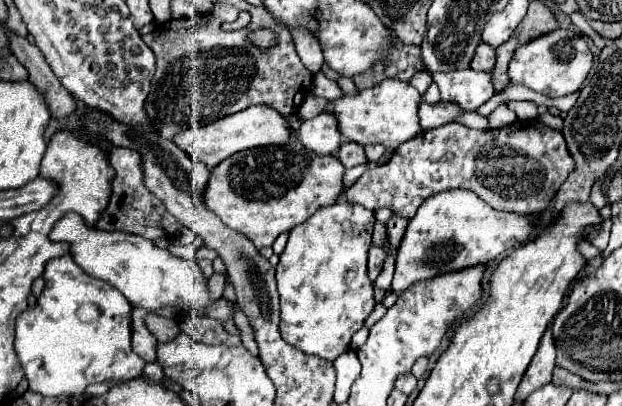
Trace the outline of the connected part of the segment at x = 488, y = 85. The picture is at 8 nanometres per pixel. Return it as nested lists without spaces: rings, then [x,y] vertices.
[[[473,68],[457,74],[435,74],[433,82],[443,88],[443,100],[457,102],[463,110],[477,110],[493,94],[493,72],[477,72]]]

